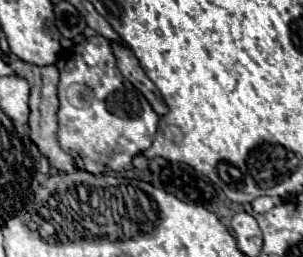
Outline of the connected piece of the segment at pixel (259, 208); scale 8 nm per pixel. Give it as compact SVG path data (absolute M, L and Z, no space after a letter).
M260 196L258 200L252 202L252 208L254 208L256 214L260 214L260 212L268 212L270 208L274 208L281 203L283 203L283 201L278 197Z

